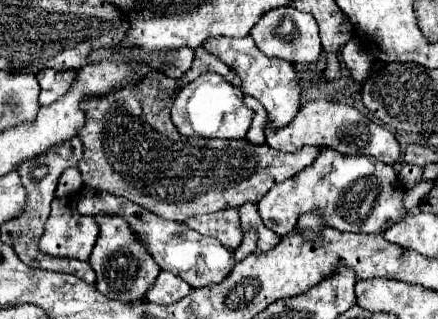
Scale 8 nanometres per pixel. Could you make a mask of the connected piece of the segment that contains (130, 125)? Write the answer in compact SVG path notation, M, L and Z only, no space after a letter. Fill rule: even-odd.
M203 46L195 50L193 72L187 72L179 80L167 78L145 64L137 64L135 70L143 76L141 82L115 88L105 96L85 98L85 104L81 104L81 110L85 112L85 126L78 133L83 143L83 158L77 164L81 174L77 168L69 168L61 174L55 192L59 198L81 192L85 184L89 188L123 196L165 220L185 222L197 214L239 208L245 202L257 204L275 184L285 182L307 168L321 152L321 148L305 146L287 154L273 150L267 144L251 144L245 138L219 140L181 136L171 124L169 112L175 94L185 84L193 82L203 72L217 72L241 88L237 72L231 66L225 66L217 56L209 54ZM103 130L117 130L117 162L111 160L111 144L102 140Z

